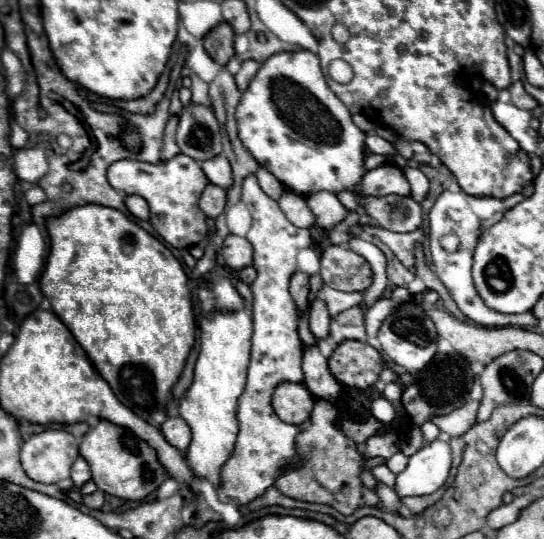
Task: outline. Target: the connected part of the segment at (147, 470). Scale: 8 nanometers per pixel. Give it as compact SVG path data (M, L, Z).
M100 421L82 437L80 455L88 461L92 469L92 479L98 489L122 499L142 501L168 477L168 471L164 471L156 451L144 439L134 435L126 427L118 427L110 421Z

